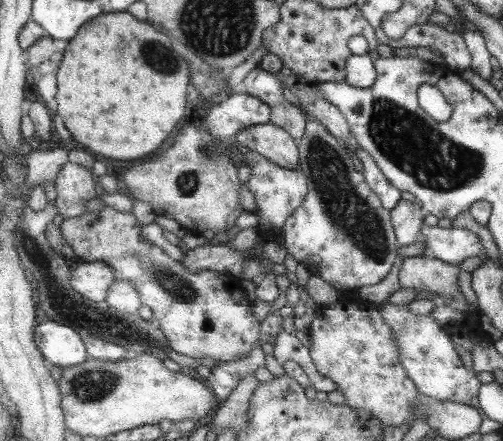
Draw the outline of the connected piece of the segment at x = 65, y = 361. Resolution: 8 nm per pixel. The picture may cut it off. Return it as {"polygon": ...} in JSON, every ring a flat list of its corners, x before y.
{"polygon":[[50,319,38,324,35,339,49,365,63,369,82,365,91,358,81,335,66,324]]}

